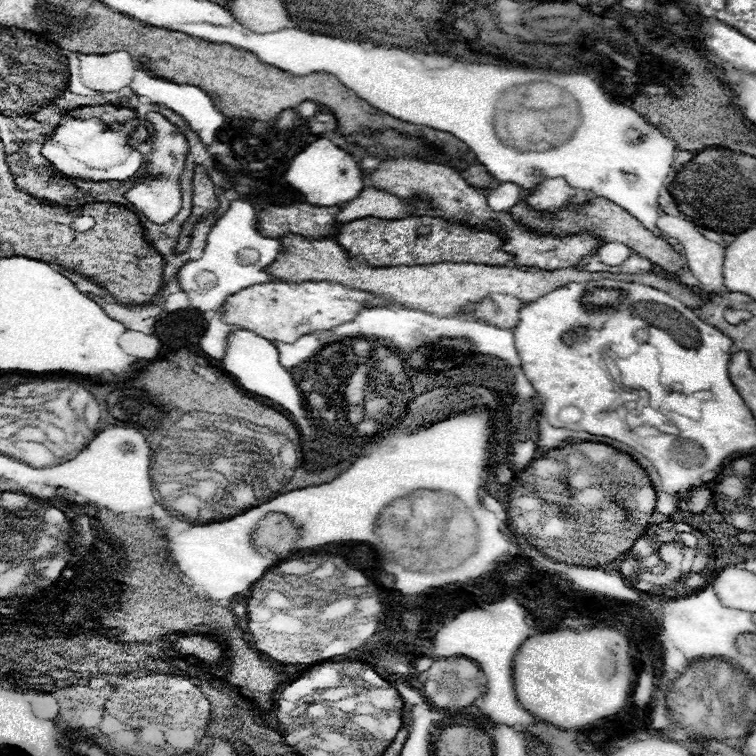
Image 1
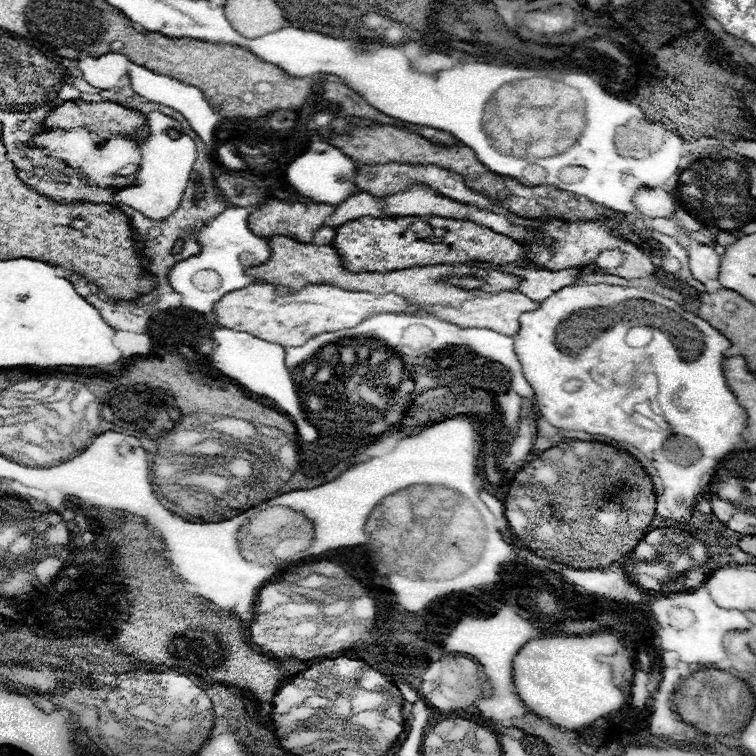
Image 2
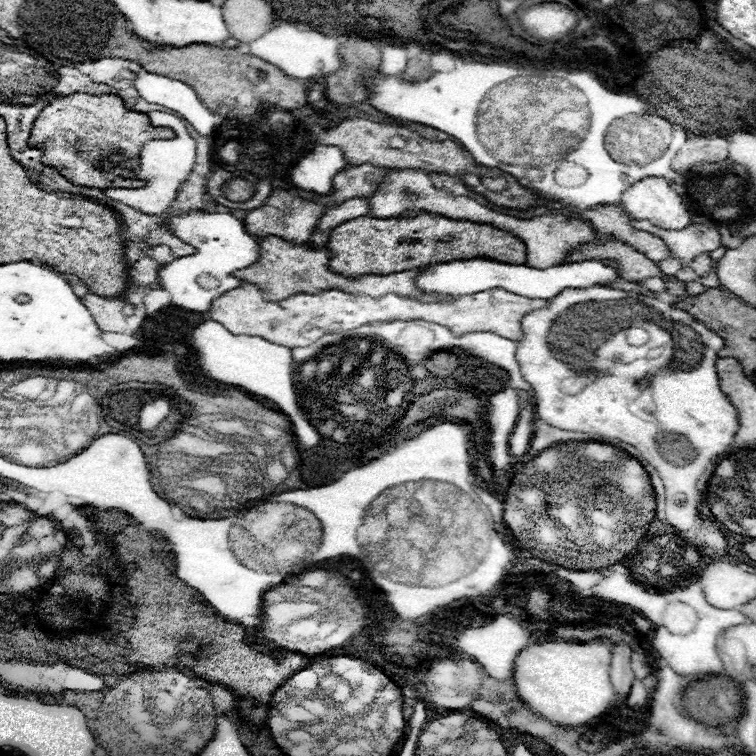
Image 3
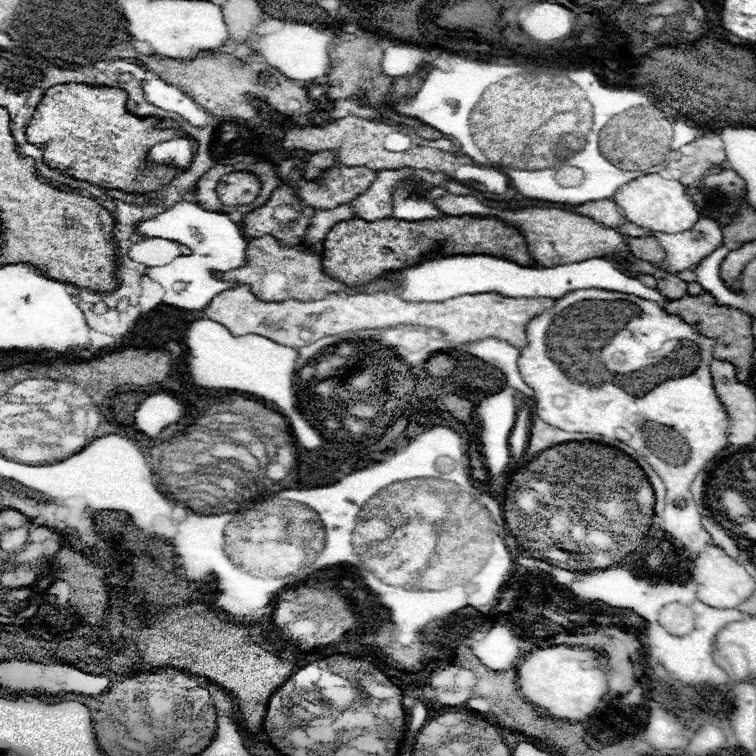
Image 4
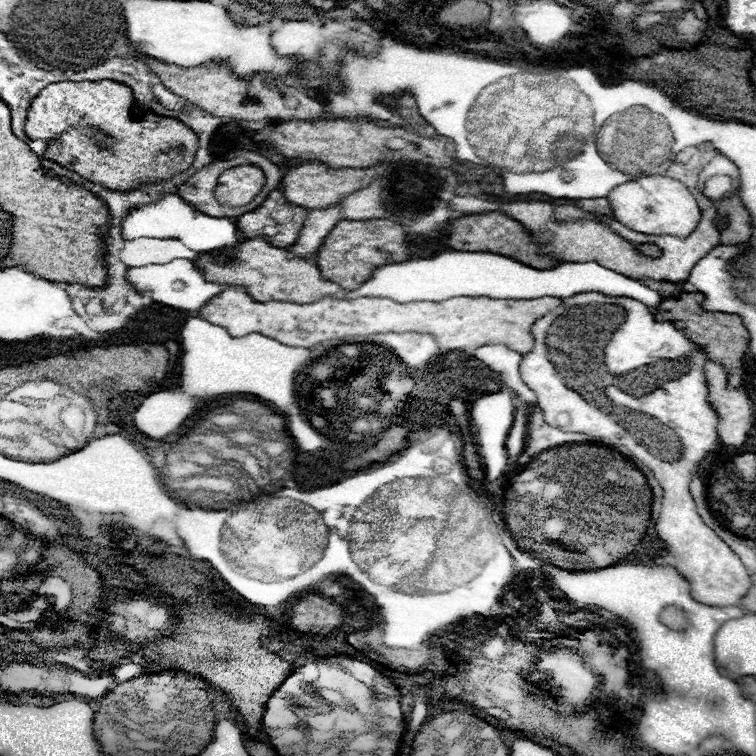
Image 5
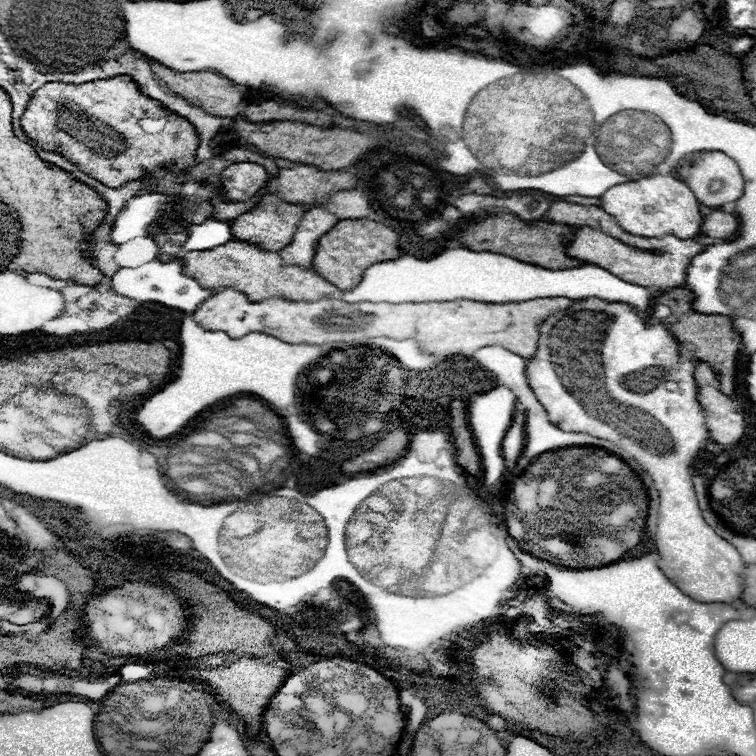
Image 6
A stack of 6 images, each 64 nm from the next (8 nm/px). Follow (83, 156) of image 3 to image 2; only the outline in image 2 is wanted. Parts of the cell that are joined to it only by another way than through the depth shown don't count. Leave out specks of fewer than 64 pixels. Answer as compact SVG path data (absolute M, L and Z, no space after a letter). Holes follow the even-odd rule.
M72 100L62 102L50 110L50 114L44 118L44 128L50 130L72 130L78 126L88 128L90 132L96 132L96 142L108 142L114 136L132 136L136 138L138 130L146 126L146 116L138 110L128 110L120 106L118 102L86 102L86 100Z

